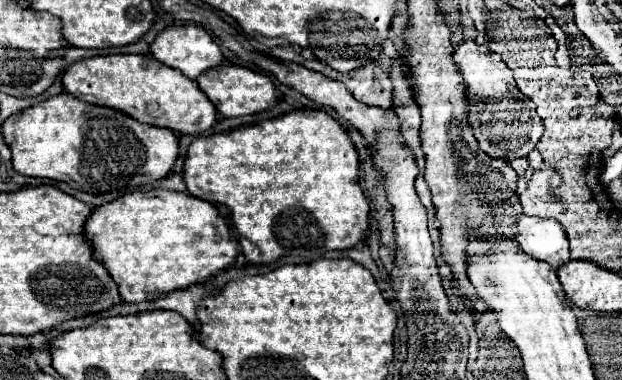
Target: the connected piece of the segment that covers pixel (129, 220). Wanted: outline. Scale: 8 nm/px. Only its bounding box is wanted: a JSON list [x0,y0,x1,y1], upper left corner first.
[85,191,239,303]

